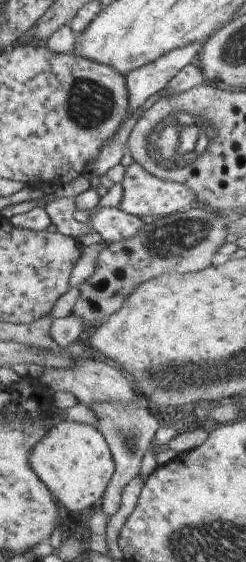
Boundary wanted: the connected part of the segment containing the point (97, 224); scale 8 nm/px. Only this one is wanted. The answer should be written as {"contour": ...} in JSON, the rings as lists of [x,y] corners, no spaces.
{"contour":[[[103,208],[95,211],[87,222],[103,242],[121,242],[133,237],[144,226],[140,218],[123,213],[119,208]]]}

